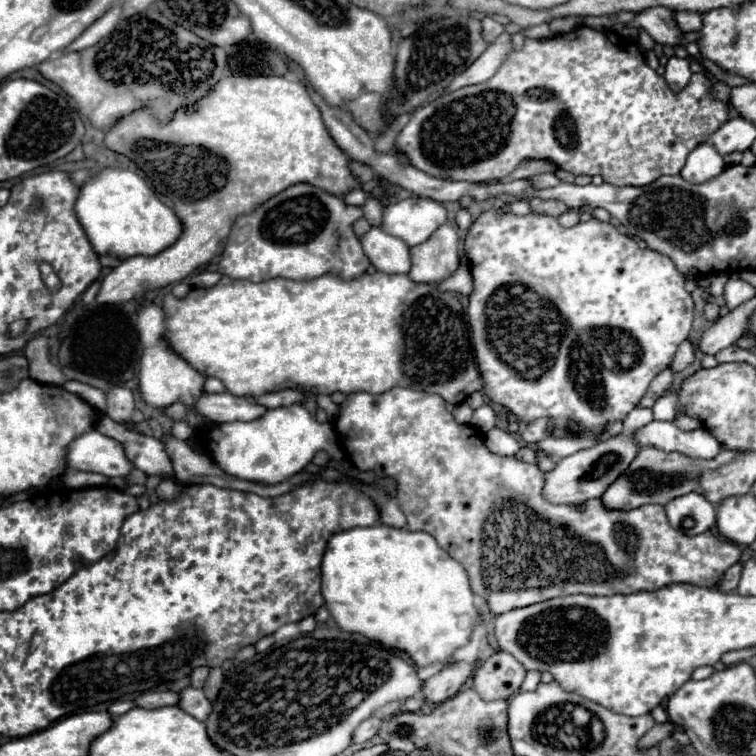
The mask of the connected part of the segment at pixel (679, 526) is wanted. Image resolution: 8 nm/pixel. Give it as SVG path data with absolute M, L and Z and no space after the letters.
M684 494L666 504L666 516L674 530L696 536L710 530L716 522L714 506L700 494Z

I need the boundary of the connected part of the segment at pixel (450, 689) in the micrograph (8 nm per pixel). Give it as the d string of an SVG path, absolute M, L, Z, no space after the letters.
M456 662L448 668L444 668L442 672L434 674L432 678L428 678L424 682L422 696L434 704L440 704L440 702L456 696L468 682L472 670L474 670L474 664L468 664L468 662Z

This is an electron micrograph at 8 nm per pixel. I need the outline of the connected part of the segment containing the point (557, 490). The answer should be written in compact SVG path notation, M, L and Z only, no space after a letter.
M634 408L628 416L626 416L626 422L624 422L624 428L620 434L612 436L612 438L606 438L602 442L598 442L596 446L592 448L584 448L584 450L578 450L576 454L572 456L566 456L562 460L556 462L556 466L548 472L544 472L544 488L542 488L542 496L548 500L548 502L554 502L554 504L582 504L590 498L600 498L602 492L630 466L630 462L634 460L636 452L638 452L638 446L634 446L634 422L650 422L654 420L654 414L652 414L652 408Z

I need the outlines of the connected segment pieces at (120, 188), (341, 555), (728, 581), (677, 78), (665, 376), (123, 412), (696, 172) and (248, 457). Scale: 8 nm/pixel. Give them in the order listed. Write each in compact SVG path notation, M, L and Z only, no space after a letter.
M108 166L84 180L74 202L74 214L94 252L108 254L118 260L134 254L158 254L166 246L172 246L182 234L182 224L178 222L174 210L164 206L150 186L138 174L126 168Z
M386 524L344 530L328 540L322 558L322 596L330 616L342 630L364 634L386 648L402 648L420 668L432 662L446 662L460 646L468 644L478 618L462 564L446 554L430 534Z
M740 564L730 566L730 570L726 570L726 574L722 574L722 578L718 580L718 590L722 590L722 592L732 592L732 590L738 586L740 570L742 570Z
M672 56L672 58L668 60L664 78L666 78L668 86L670 86L674 92L680 92L680 90L690 82L690 76L692 76L692 70L690 70L690 62L688 62L688 60L676 58L676 56Z
M668 368L664 372L660 372L652 382L650 382L650 388L648 388L648 394L652 394L654 398L660 398L662 394L666 394L672 386L672 376L674 372Z
M116 386L106 392L106 402L108 402L108 416L120 424L132 422L132 392L128 388Z
M702 142L688 154L688 160L680 174L684 180L700 184L700 182L708 182L710 178L718 176L722 170L724 170L722 156L714 150L712 144Z
M302 404L266 410L262 418L250 422L214 424L208 430L212 432L212 458L222 470L226 470L226 474L242 480L278 484L300 472L320 450L330 452L334 460L342 458L332 424L320 424Z

